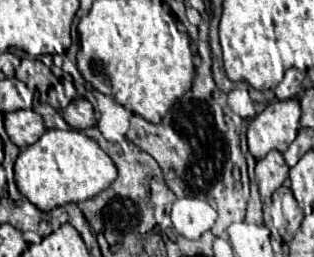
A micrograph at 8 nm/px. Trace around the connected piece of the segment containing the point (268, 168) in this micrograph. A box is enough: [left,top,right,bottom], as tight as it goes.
[255,150,289,202]

